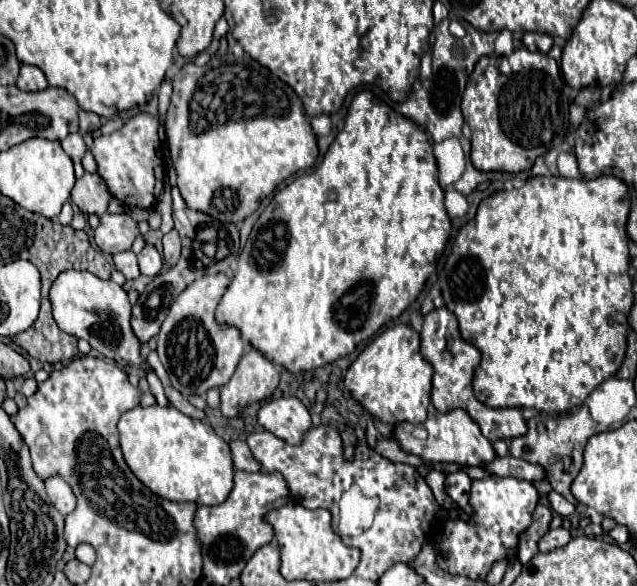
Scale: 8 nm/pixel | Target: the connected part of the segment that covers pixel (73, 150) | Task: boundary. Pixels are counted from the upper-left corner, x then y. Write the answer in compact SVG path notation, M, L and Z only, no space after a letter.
M74 132L74 134L66 136L66 138L62 140L62 148L64 148L64 152L74 160L76 174L78 174L78 176L82 176L82 174L84 174L84 170L82 170L82 166L80 166L80 160L82 160L82 156L86 154L86 144L84 144L82 136L80 136L78 132Z

